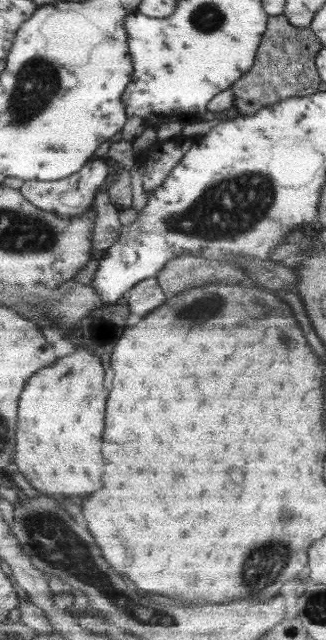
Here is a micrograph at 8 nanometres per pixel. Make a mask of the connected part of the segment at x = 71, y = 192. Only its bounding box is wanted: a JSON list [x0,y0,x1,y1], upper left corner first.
[20,158,108,217]

